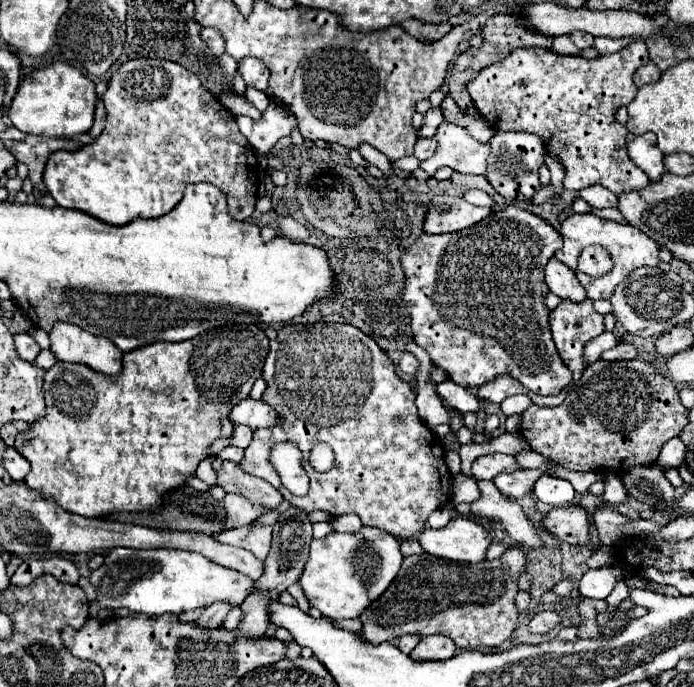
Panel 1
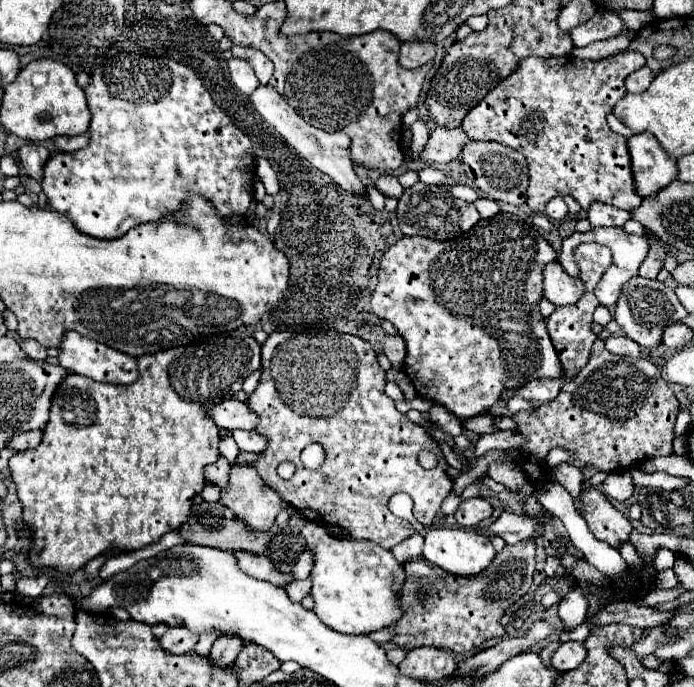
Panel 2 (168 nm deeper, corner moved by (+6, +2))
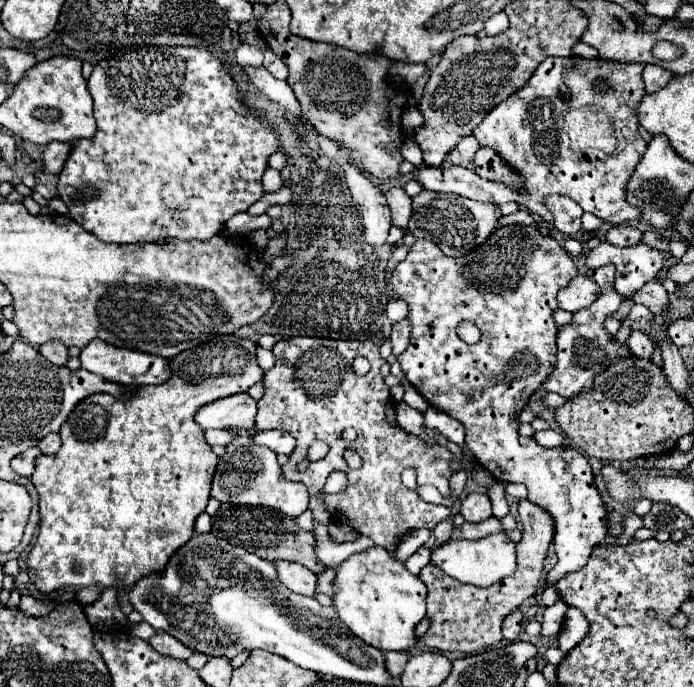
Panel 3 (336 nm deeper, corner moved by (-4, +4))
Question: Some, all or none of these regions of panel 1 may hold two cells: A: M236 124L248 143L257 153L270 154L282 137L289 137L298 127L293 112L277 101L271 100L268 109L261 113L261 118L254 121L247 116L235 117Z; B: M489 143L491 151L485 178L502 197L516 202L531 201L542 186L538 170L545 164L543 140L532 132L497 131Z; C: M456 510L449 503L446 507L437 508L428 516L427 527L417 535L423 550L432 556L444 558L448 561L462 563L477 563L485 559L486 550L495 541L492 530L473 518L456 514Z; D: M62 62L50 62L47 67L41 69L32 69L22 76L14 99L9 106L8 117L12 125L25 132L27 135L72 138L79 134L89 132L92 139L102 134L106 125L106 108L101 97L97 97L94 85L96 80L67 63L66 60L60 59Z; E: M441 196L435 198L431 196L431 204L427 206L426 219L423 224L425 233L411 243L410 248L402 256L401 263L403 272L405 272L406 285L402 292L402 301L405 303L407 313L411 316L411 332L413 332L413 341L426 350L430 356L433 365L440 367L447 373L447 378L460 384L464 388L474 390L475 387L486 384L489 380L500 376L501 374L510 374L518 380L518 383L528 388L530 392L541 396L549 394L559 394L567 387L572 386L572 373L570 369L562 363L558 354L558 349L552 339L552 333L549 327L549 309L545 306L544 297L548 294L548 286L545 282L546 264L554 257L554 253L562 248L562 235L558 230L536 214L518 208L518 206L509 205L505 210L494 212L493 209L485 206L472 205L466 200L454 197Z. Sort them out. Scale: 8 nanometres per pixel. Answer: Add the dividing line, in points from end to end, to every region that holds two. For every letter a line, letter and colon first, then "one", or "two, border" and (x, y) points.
A: one
B: one
C: two, border (455, 513), (442, 527), (434, 528), (428, 526)
D: two, border (97, 97), (94, 102), (93, 122), (89, 131)
E: two, border (492, 210), (482, 219), (458, 231), (425, 233)

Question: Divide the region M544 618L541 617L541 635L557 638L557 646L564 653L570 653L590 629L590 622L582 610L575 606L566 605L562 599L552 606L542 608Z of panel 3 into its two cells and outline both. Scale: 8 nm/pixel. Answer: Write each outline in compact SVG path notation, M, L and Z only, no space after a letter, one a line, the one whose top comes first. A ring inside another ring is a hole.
M562 599L552 604L552 606L542 608L541 615L544 612L544 618L540 618L542 626L541 635L547 636L548 638L556 637L560 633L560 629L562 629L563 622L565 622L567 610L568 605Z
M569 606L565 614L565 622L557 635L557 646L564 653L570 653L590 629L590 622L582 610Z

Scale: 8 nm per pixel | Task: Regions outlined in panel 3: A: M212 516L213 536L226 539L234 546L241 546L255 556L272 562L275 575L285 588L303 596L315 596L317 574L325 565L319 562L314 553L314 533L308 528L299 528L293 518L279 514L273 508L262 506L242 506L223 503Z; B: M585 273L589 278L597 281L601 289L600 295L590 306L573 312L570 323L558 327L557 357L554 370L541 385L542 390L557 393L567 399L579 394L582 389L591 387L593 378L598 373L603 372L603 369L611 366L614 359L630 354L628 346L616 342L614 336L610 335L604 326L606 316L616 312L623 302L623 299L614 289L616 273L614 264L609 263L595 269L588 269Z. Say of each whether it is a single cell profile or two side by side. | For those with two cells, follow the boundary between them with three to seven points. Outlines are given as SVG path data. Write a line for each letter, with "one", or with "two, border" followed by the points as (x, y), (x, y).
A: two, border (272, 562), (276, 559), (295, 561), (316, 574)
B: one

